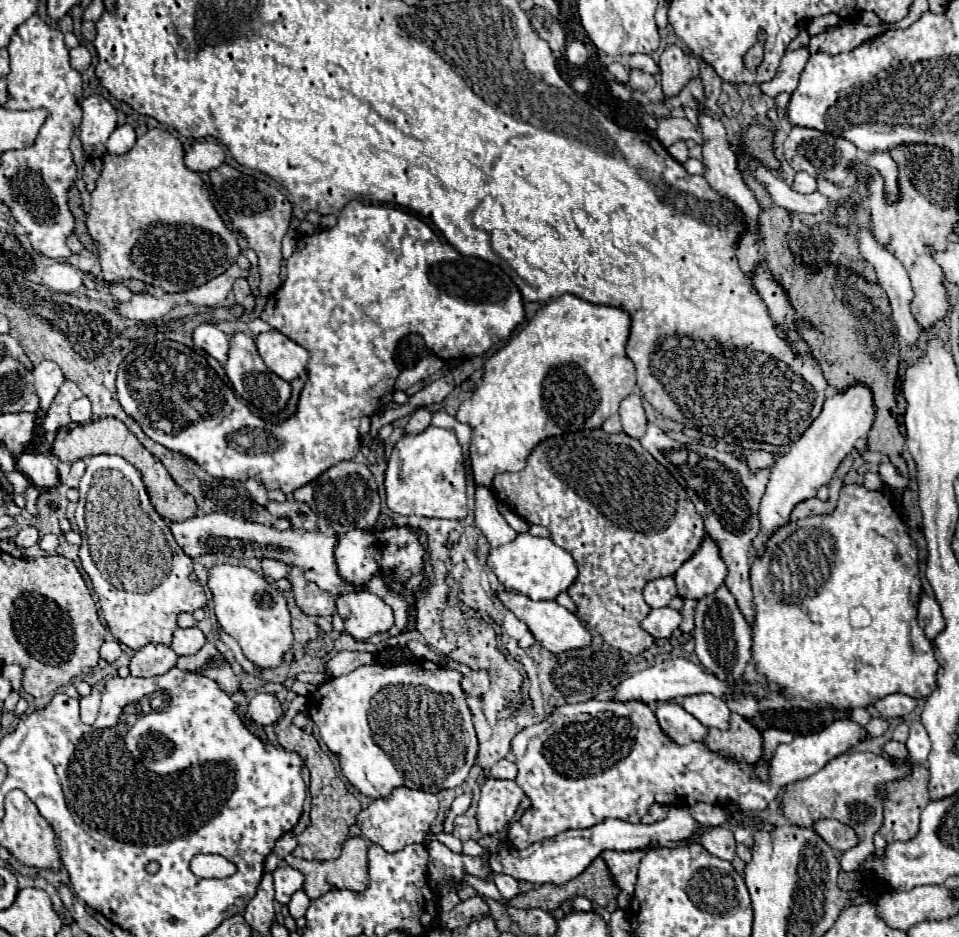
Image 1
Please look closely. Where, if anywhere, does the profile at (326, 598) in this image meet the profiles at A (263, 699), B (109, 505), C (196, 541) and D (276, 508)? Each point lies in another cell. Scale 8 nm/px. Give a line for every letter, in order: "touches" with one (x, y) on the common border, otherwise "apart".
A: apart
B: apart
C: touches (312, 581)
D: apart

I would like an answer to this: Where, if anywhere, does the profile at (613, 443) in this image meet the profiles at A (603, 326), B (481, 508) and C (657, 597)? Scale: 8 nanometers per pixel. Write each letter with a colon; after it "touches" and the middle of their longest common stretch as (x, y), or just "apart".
A: touches (536, 447)
B: touches (492, 494)
C: touches (648, 582)

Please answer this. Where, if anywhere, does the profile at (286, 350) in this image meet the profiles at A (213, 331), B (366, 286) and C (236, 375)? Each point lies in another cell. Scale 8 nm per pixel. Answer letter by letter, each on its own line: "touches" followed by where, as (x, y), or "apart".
A: apart
B: touches (296, 344)
C: touches (265, 364)

